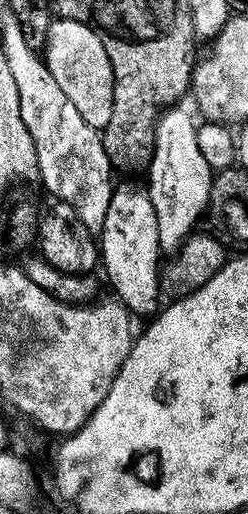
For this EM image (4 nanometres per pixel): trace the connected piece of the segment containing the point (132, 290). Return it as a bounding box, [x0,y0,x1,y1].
[100,183,161,318]

